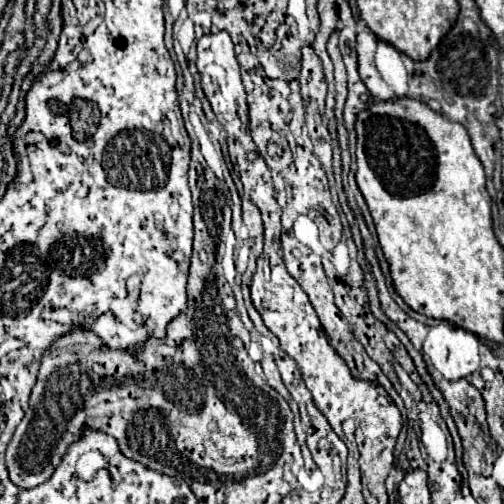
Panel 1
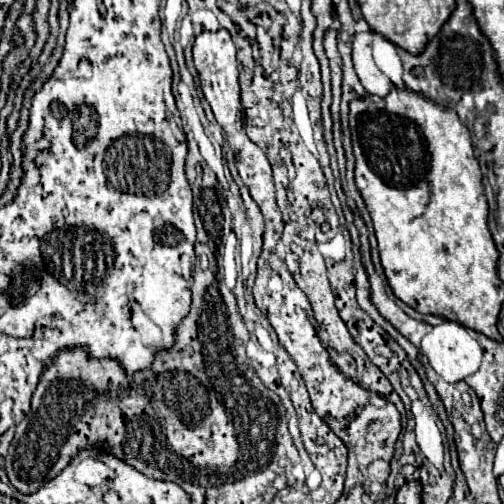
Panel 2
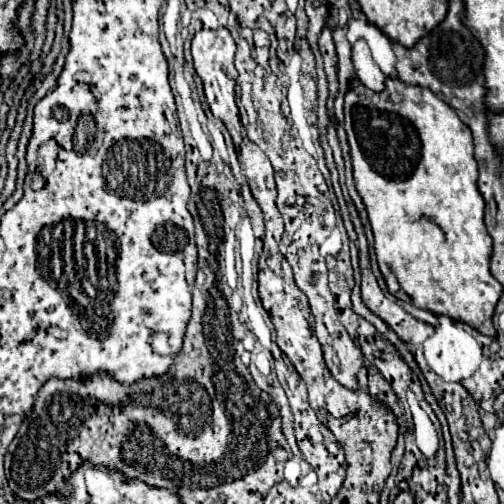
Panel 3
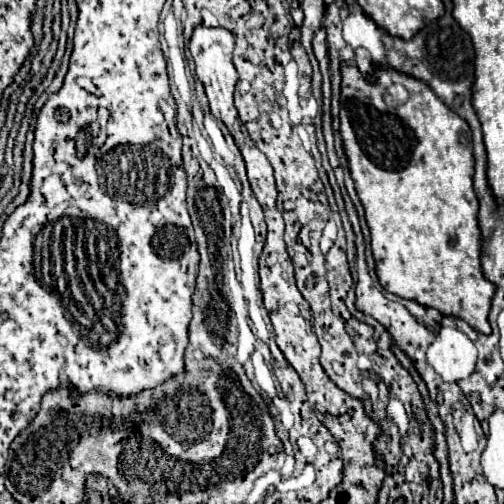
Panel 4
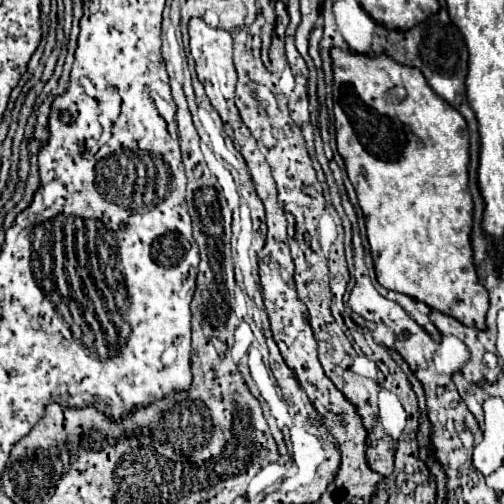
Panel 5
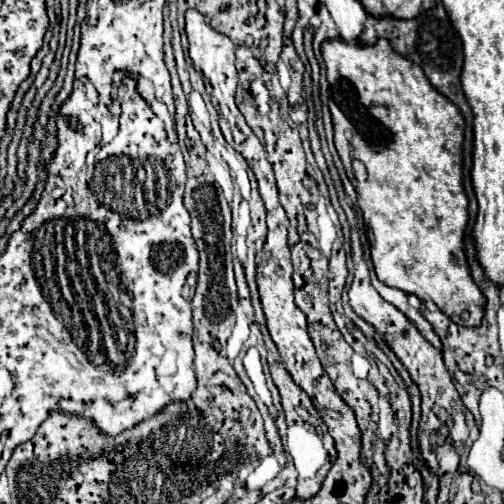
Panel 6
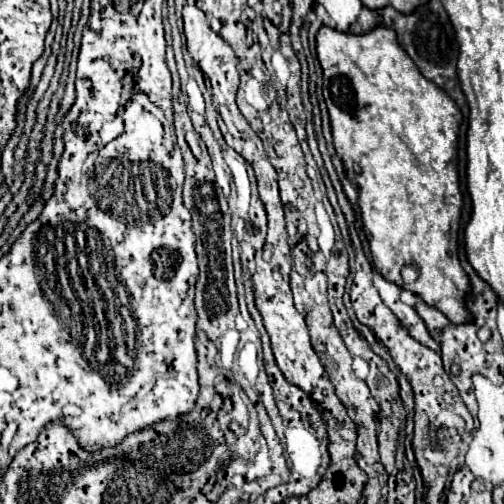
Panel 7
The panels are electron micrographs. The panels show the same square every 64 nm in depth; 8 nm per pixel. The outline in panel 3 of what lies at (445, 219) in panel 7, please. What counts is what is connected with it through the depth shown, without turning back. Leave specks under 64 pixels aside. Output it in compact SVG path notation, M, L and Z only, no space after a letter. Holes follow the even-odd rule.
M352 78L348 82L348 92L344 94L344 128L346 128L346 136L348 136L348 144L350 144L356 190L358 190L364 206L366 206L366 212L368 212L368 220L370 220L370 226L374 232L374 250L376 250L378 266L380 266L380 272L384 276L384 282L386 282L390 294L394 294L396 298L400 298L404 302L412 302L418 308L424 308L424 310L430 310L436 314L444 314L452 320L466 322L468 326L476 328L478 332L482 332L486 336L496 336L496 330L492 326L492 314L494 314L496 302L502 294L502 284L492 278L490 268L488 268L488 260L492 254L492 240L484 226L484 200L476 186L478 170L476 170L476 160L474 160L470 128L456 116L456 112L448 104L444 104L428 88L406 84L400 78L386 78L386 88L382 92L374 92L374 90L366 88L358 78ZM394 90L402 92L400 104L390 102L390 92L394 92Z

